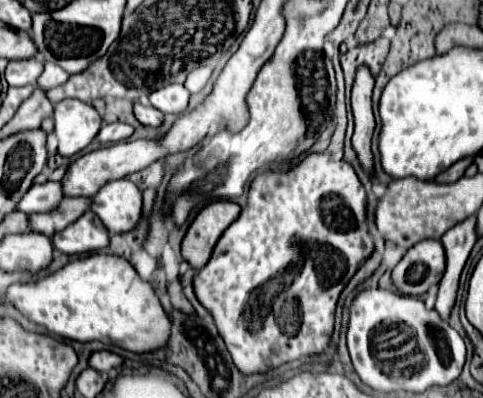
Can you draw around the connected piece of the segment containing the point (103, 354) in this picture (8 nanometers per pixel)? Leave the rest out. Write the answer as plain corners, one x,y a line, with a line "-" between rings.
98,351
98,353
92,353
92,357
90,357
90,367
100,373
108,373
110,369
120,367
120,365
122,365
122,357
114,355
110,351

